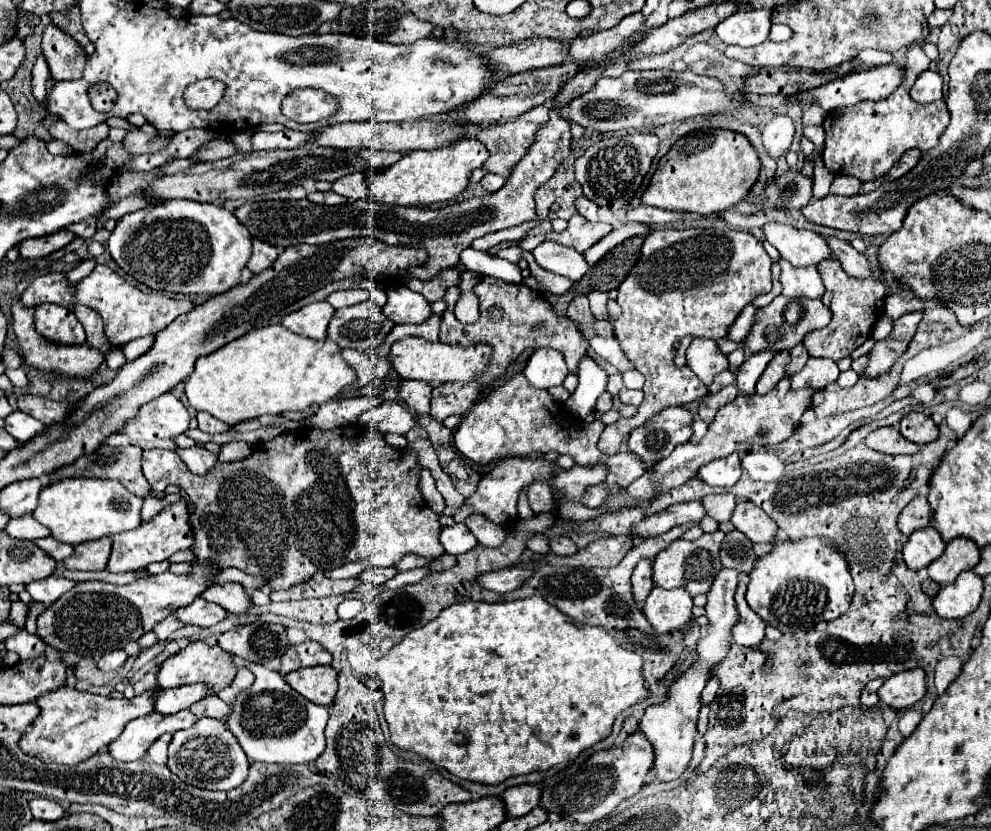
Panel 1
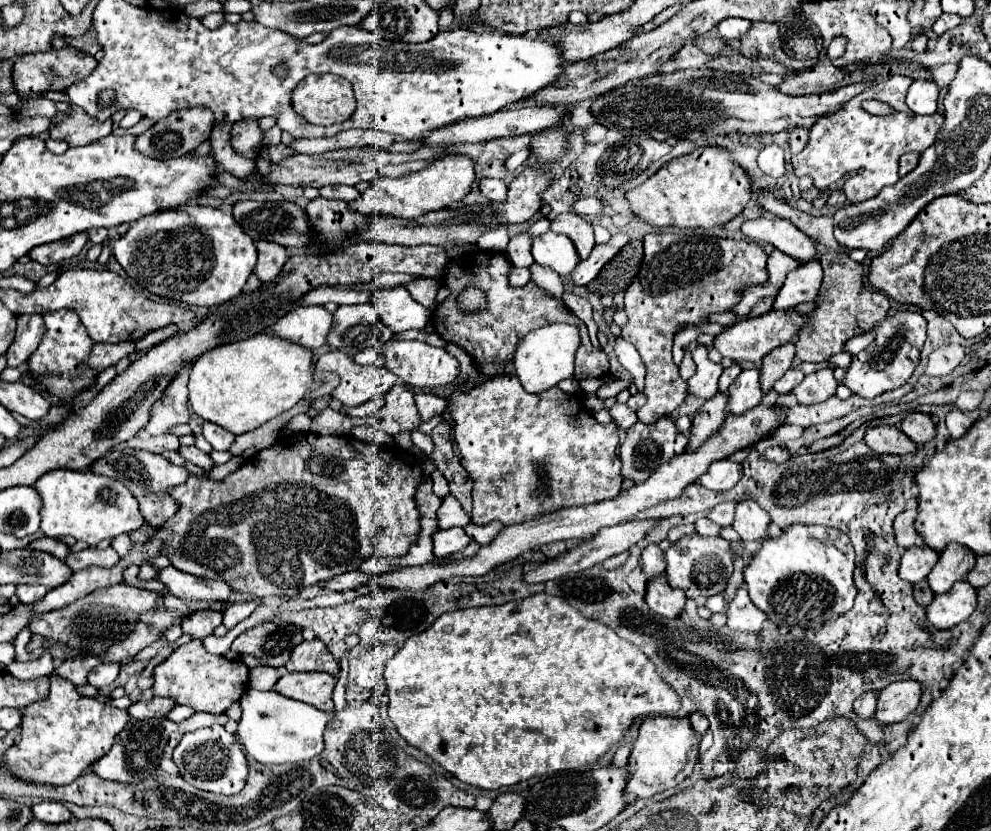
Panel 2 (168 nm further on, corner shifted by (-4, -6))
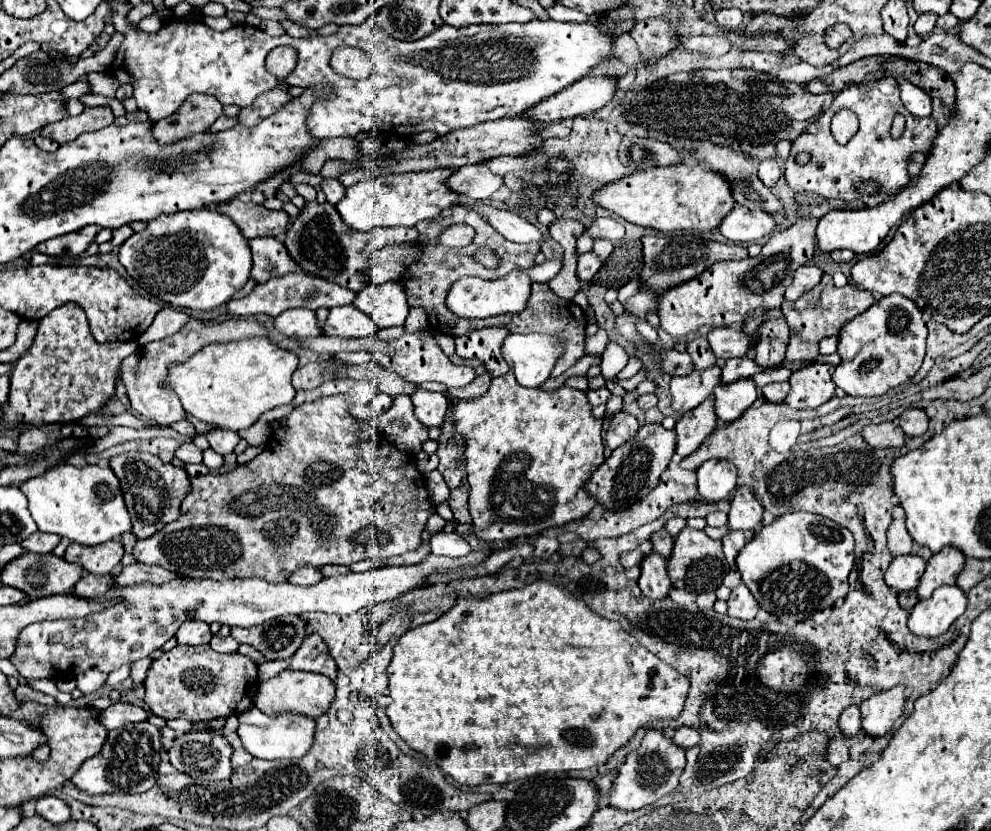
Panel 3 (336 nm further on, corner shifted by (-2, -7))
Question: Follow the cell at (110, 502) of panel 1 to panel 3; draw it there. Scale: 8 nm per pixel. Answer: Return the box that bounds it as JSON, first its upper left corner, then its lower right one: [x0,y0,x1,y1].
[20,463,132,545]

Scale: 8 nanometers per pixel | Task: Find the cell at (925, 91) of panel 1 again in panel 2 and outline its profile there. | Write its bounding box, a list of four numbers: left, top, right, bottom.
[906,80,940,114]

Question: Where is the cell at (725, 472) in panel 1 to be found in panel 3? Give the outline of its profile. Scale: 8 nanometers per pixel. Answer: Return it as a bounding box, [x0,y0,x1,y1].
[698,459,736,501]

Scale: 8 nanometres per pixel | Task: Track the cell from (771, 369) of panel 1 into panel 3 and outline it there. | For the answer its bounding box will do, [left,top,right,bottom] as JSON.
[756,317,790,367]

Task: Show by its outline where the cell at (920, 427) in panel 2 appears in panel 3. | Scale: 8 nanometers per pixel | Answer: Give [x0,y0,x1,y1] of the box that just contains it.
[900,409,928,437]

